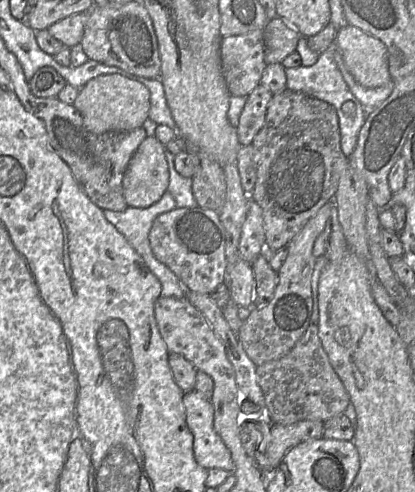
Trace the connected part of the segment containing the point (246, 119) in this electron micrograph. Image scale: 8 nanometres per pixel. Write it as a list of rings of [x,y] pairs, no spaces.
[[[258,85],[248,96],[236,127],[241,146],[247,146],[263,127],[268,104],[273,93],[262,85]]]

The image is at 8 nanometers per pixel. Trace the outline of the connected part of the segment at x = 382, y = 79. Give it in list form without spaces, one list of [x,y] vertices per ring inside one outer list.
[[[345,23],[340,27],[335,38],[336,49],[343,57],[344,63],[357,83],[366,88],[378,88],[392,81],[388,69],[388,56],[385,45],[373,36]]]

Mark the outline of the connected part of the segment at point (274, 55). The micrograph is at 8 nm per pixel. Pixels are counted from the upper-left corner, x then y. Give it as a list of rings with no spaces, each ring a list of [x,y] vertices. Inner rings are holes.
[[[280,17],[269,20],[263,30],[264,60],[268,64],[282,63],[295,52],[302,36],[289,23]]]

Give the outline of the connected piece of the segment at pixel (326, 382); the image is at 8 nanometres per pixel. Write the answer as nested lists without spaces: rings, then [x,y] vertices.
[[[315,323],[309,324],[303,336],[286,355],[257,366],[256,374],[272,423],[275,424],[290,425],[301,420],[324,422],[333,416],[343,414],[350,403],[349,395],[323,349],[318,336],[318,326]]]

